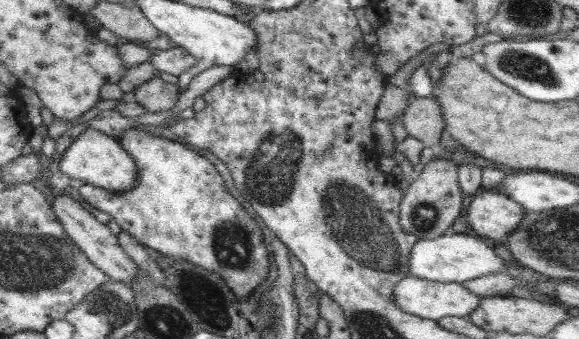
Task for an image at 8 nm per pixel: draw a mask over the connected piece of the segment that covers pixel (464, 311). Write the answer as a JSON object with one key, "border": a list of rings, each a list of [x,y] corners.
{"border":[[[409,276],[393,288],[393,299],[404,312],[416,315],[425,319],[432,319],[436,322],[443,317],[468,318],[472,311],[477,309],[480,298],[475,293],[467,291],[465,287],[457,283],[429,282],[425,279]]]}

